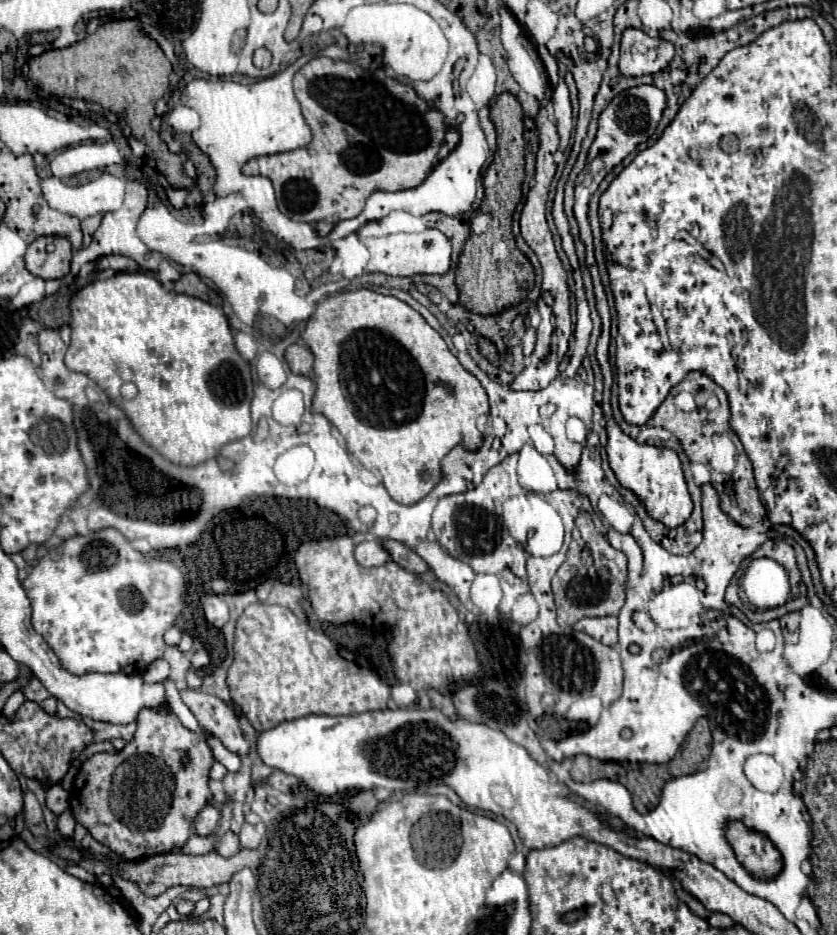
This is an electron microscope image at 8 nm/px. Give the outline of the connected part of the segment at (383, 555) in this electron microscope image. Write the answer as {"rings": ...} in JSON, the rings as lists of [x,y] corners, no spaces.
{"rings":[[[369,538],[369,540],[363,540],[361,544],[355,546],[355,558],[361,566],[365,568],[373,568],[373,566],[383,566],[389,562],[389,554],[387,550],[383,548],[383,544],[377,540],[377,538]]]}

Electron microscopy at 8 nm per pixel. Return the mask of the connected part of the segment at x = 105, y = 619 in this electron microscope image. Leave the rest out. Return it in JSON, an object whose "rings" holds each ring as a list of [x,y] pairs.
{"rings":[[[105,528],[87,536],[67,538],[63,544],[49,550],[23,580],[23,590],[31,600],[31,622],[35,632],[45,638],[65,670],[71,674],[143,674],[167,648],[163,634],[183,610],[185,580],[175,564],[143,556],[119,530]]]}

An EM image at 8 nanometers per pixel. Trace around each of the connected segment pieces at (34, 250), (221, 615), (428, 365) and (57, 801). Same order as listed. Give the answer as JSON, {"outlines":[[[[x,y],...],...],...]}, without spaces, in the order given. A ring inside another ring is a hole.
{"outlines":[[[[39,236],[25,254],[27,270],[43,280],[57,280],[69,272],[71,244],[63,236]]],[[[217,594],[205,596],[201,602],[203,602],[205,618],[207,618],[207,622],[209,622],[211,626],[221,628],[221,626],[229,620],[229,608],[227,608],[227,604],[225,604]]],[[[367,288],[327,296],[317,304],[301,340],[315,356],[317,390],[311,412],[323,414],[339,430],[353,458],[383,480],[395,502],[409,506],[425,498],[441,482],[441,460],[455,446],[477,450],[483,444],[477,418],[489,414],[489,402],[481,382],[459,364],[437,330],[405,302]],[[423,470],[429,472],[429,480],[419,478]]],[[[59,784],[57,786],[51,786],[47,790],[47,808],[59,816],[61,812],[65,812],[69,808],[69,792],[63,790]]]]}

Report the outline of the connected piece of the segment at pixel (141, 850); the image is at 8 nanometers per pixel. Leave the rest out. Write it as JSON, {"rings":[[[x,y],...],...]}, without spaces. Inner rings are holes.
{"rings":[[[143,708],[137,718],[135,736],[131,742],[125,744],[121,752],[93,754],[85,760],[71,792],[71,812],[75,820],[91,832],[95,840],[127,860],[169,854],[183,848],[183,844],[191,836],[193,818],[213,800],[213,794],[207,786],[211,764],[213,754],[201,734],[189,732],[173,712],[159,714],[155,710]],[[183,758],[187,760],[187,764],[181,764]]]}

